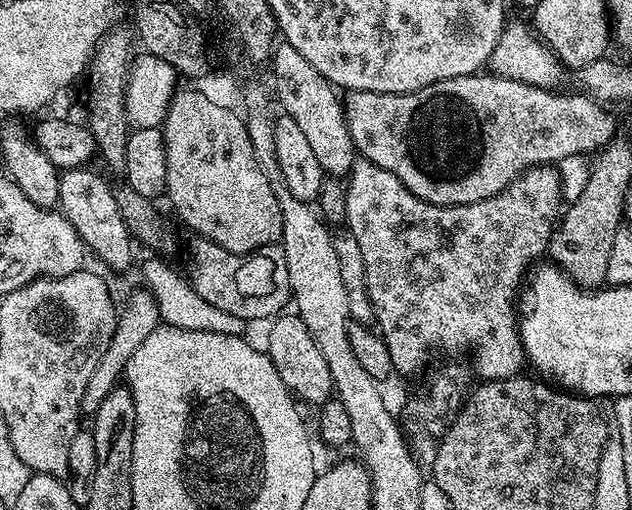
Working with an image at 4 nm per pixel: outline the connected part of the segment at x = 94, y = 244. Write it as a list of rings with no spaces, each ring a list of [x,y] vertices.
[[[87,166],[76,167],[73,171],[61,174],[58,210],[68,218],[70,225],[74,225],[78,237],[91,254],[93,251],[110,270],[124,271],[132,263],[134,238],[123,219],[119,205],[114,201],[111,192],[113,184],[104,180],[98,172],[88,170],[92,169]]]

